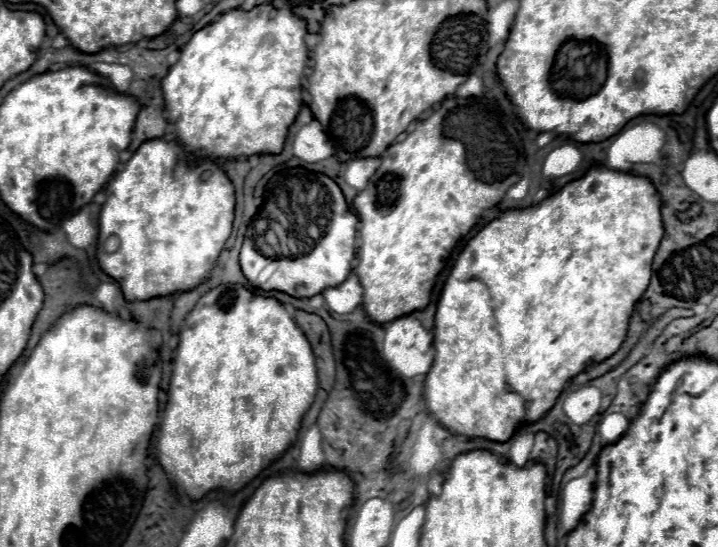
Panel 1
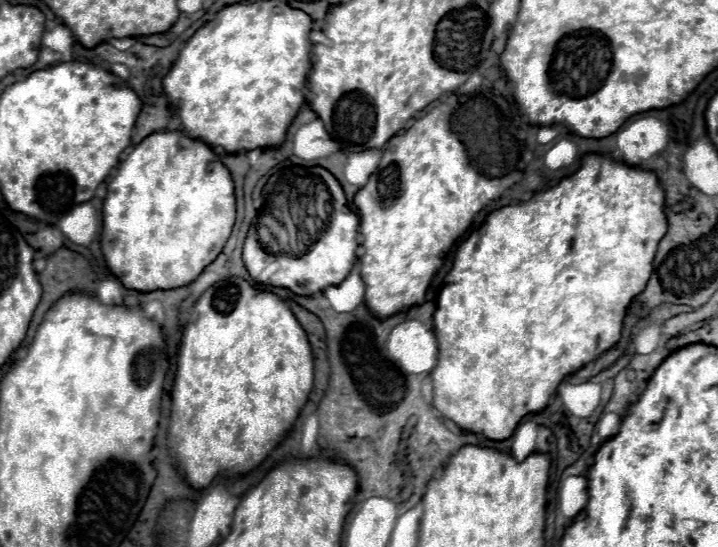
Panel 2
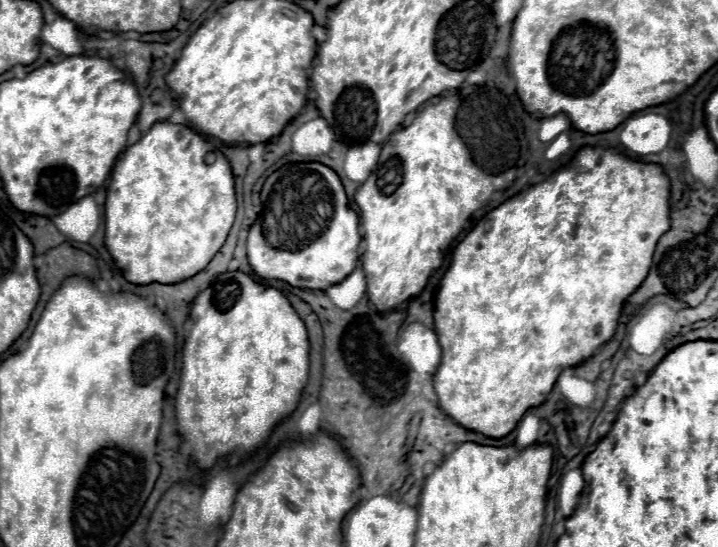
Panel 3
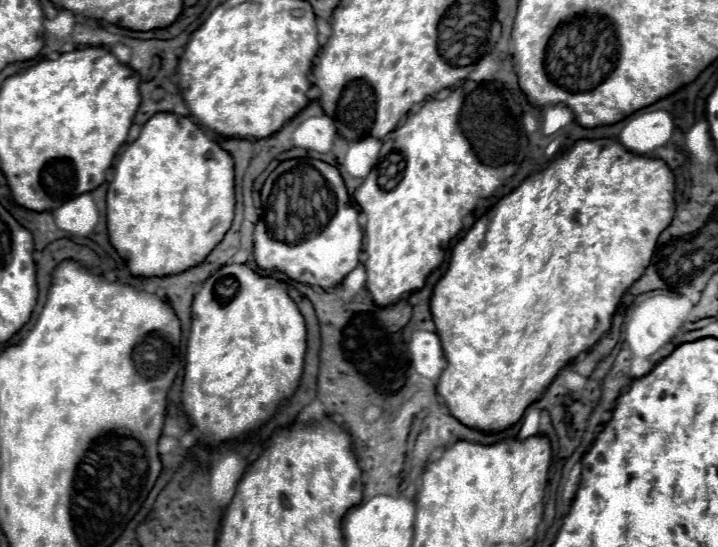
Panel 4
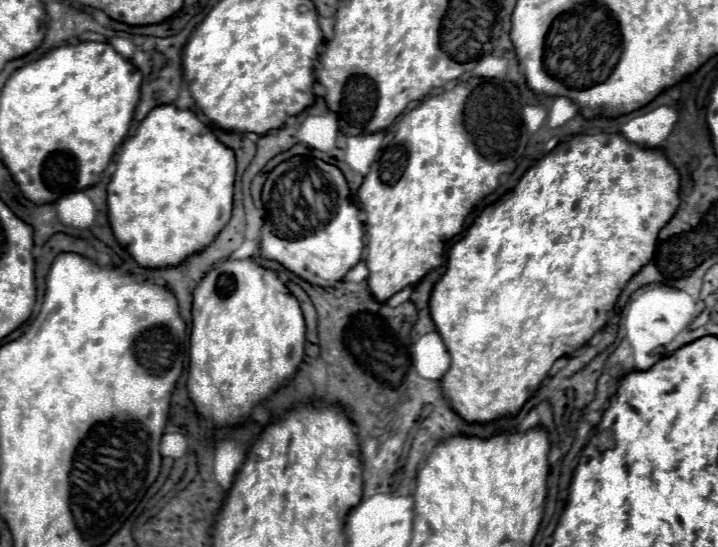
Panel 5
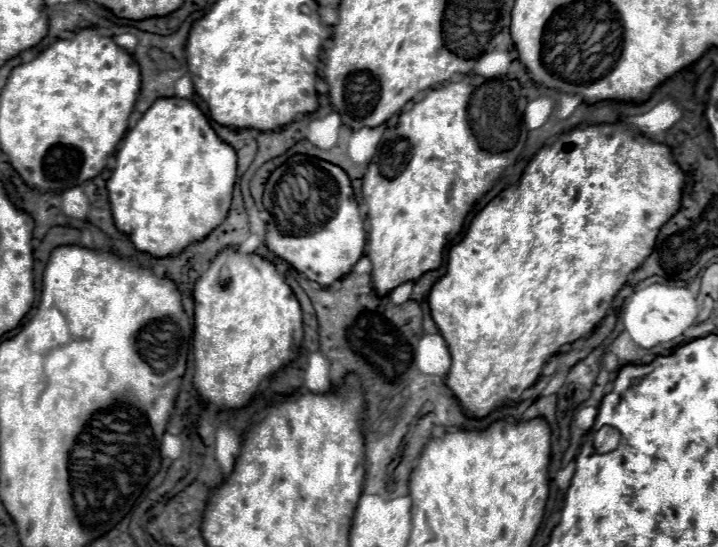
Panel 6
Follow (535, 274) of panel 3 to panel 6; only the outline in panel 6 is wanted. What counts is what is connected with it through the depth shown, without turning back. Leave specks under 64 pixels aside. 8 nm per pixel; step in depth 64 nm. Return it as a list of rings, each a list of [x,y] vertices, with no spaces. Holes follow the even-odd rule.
[[[620,122],[598,124],[598,126],[588,126],[588,128],[574,128],[566,134],[560,134],[552,146],[544,146],[532,158],[532,162],[524,168],[516,186],[502,190],[492,202],[486,204],[482,212],[478,212],[464,240],[450,248],[448,272],[432,286],[430,296],[428,296],[432,320],[436,322],[440,334],[444,336],[450,348],[450,356],[452,356],[452,368],[446,376],[446,386],[458,398],[466,416],[484,418],[504,404],[520,402],[522,392],[536,384],[536,380],[542,376],[546,362],[554,354],[558,354],[562,346],[572,344],[584,334],[592,332],[606,318],[610,310],[608,302],[612,302],[618,290],[626,284],[628,274],[632,274],[654,252],[654,244],[656,244],[656,236],[660,228],[670,220],[670,216],[674,216],[680,210],[682,186],[684,186],[684,174],[678,168],[678,164],[672,160],[668,146],[660,142],[652,142],[644,136],[634,136]]]

